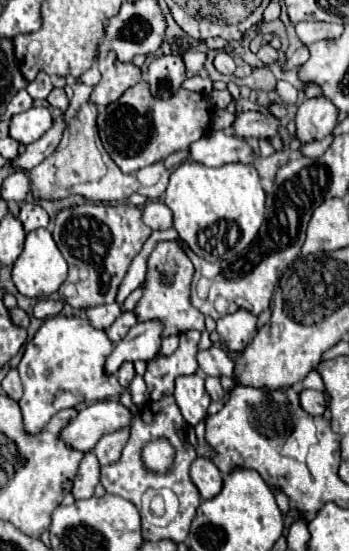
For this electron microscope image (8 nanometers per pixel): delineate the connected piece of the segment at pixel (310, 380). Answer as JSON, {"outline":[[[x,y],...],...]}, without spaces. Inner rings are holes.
{"outline":[[[312,369],[312,371],[306,375],[306,379],[302,381],[302,385],[304,385],[306,389],[322,391],[324,397],[326,397],[326,409],[328,409],[328,405],[330,405],[330,395],[328,395],[328,391],[326,391],[326,387],[324,387],[324,383],[322,383],[322,377],[320,377],[320,373],[318,373],[316,369]]]}

